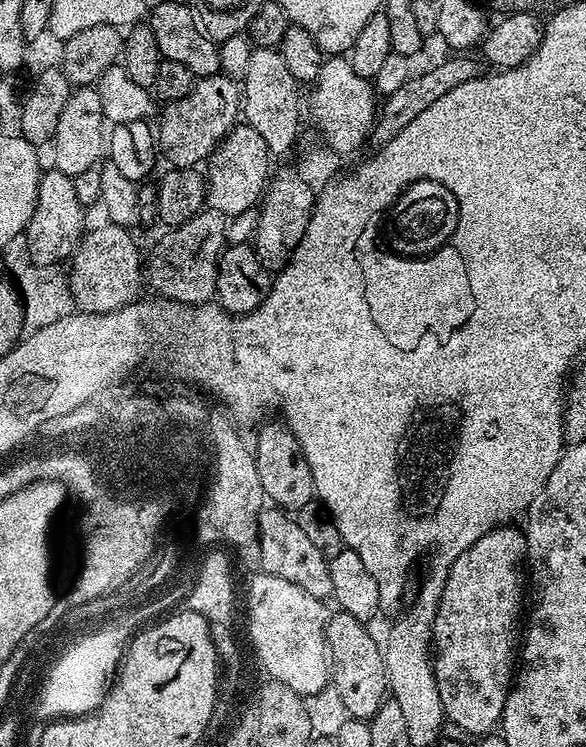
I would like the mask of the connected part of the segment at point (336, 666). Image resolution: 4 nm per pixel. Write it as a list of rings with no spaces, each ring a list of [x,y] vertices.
[[[336,610],[329,615],[328,625],[324,631],[324,642],[328,645],[328,658],[330,661],[330,684],[338,690],[342,702],[346,706],[349,717],[354,720],[369,721],[374,714],[378,714],[378,706],[389,695],[388,675],[384,665],[384,654],[378,640],[368,633],[369,625],[365,621],[354,618],[354,614]]]

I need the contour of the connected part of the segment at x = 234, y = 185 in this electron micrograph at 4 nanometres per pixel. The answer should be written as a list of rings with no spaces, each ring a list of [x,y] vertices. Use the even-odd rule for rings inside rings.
[[[246,122],[237,123],[228,136],[212,151],[206,169],[206,204],[211,211],[221,212],[226,218],[238,216],[244,210],[259,205],[268,187],[274,160],[266,141]]]

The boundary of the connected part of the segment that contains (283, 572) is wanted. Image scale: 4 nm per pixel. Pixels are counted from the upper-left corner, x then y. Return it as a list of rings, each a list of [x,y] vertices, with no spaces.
[[[275,506],[265,507],[260,513],[259,548],[259,567],[263,571],[278,578],[286,578],[286,582],[294,582],[294,586],[302,586],[306,594],[314,594],[314,598],[319,600],[327,601],[331,597],[329,557],[324,556],[322,550],[317,550],[310,538],[306,538],[302,526],[298,526],[295,515]]]

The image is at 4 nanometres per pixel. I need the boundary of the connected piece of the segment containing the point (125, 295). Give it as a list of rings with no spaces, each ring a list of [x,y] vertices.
[[[111,222],[100,224],[101,232],[92,233],[76,258],[73,287],[77,300],[85,310],[96,309],[102,314],[118,310],[141,299],[140,284],[145,283],[146,268],[142,263],[142,252],[129,229]]]

